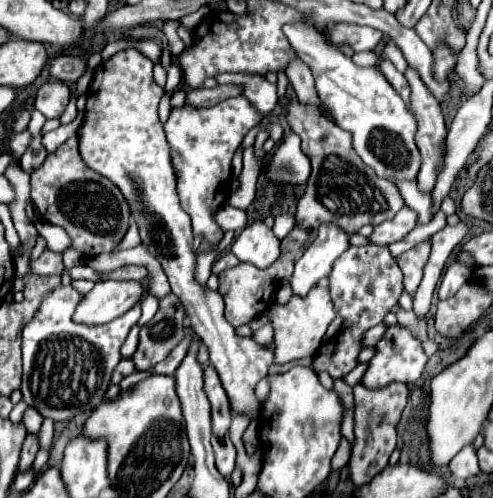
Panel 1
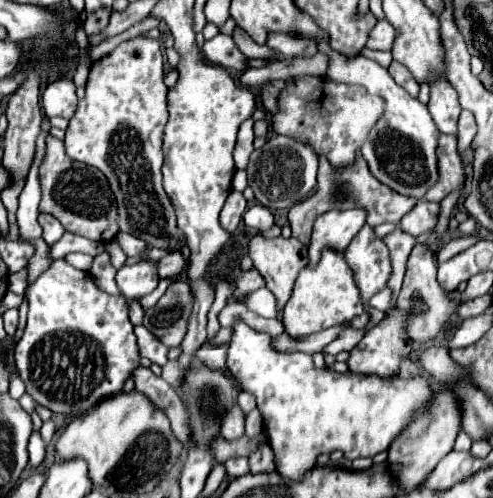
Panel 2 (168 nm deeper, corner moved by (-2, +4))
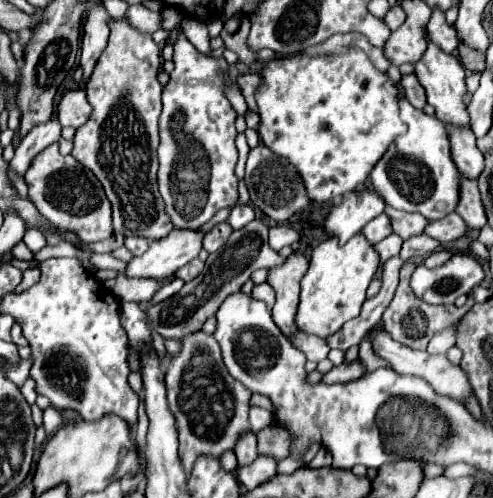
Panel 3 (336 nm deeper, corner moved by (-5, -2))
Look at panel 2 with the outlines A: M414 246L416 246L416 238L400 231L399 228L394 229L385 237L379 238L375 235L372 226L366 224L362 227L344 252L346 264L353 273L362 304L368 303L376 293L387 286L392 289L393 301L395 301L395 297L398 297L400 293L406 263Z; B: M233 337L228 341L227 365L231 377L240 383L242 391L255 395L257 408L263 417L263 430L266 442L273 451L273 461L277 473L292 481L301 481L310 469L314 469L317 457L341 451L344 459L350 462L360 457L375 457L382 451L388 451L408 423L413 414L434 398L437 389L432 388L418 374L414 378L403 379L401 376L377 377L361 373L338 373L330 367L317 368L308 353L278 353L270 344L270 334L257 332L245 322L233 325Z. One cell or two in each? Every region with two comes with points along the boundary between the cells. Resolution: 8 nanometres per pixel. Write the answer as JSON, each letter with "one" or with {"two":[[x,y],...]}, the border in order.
{"A":{"two":[[382,238],[382,241],[389,249],[391,259],[392,272],[387,281],[388,285]]},"B":"one"}

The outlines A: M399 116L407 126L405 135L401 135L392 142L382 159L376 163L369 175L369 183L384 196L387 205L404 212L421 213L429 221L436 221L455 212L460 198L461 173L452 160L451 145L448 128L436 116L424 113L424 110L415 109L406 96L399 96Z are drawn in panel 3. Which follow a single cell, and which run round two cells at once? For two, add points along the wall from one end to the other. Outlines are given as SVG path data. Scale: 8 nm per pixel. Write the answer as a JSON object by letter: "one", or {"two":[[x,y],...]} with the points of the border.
{"A":"one"}

